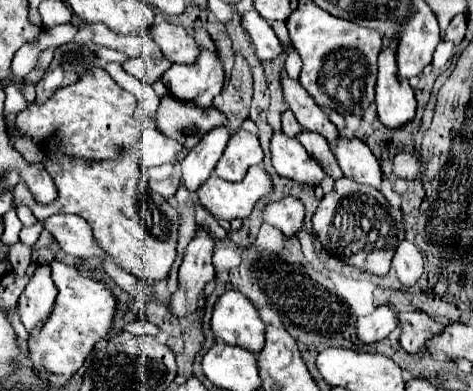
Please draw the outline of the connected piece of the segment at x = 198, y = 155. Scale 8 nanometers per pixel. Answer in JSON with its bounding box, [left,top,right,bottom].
[181,126,229,192]

